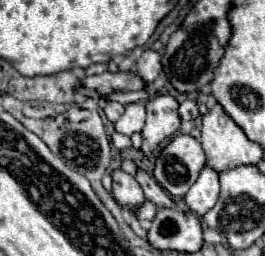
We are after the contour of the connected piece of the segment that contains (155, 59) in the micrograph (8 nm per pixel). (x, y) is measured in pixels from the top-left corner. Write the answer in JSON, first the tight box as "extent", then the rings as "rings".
{"extent":[135,50,161,82],"rings":[[[145,50],[143,56],[137,60],[135,68],[145,82],[153,82],[161,72],[161,54],[155,50]]]}

